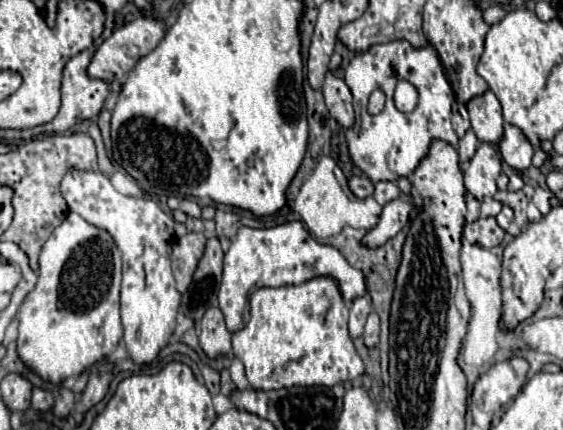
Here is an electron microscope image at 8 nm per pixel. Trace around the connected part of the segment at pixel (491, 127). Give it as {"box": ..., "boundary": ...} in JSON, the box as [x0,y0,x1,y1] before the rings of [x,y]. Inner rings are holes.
{"box":[467,90,503,142],"boundary":[[[487,90],[483,96],[475,96],[475,100],[467,102],[467,110],[471,116],[471,128],[475,130],[481,142],[499,142],[503,136],[503,118],[501,104],[497,96]]]}

